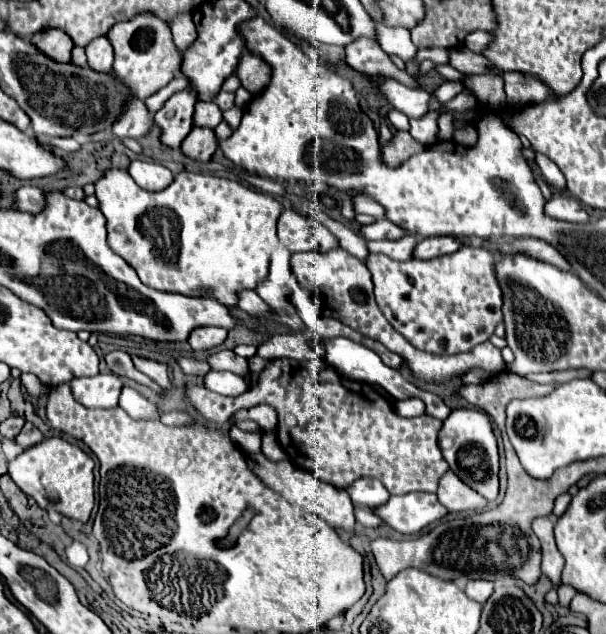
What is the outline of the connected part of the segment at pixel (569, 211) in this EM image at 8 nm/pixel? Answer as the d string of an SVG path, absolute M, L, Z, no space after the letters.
M553 193L553 197L545 205L545 213L559 221L569 223L587 223L589 215L581 207L581 203L575 197L569 197L567 193Z

